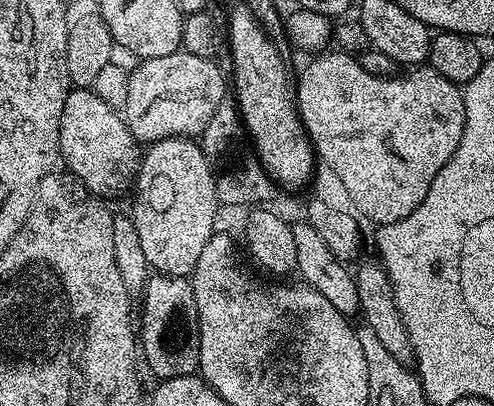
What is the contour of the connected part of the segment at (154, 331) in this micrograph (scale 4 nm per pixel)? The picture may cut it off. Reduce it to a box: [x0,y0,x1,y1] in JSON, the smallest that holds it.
[138,275,200,380]

